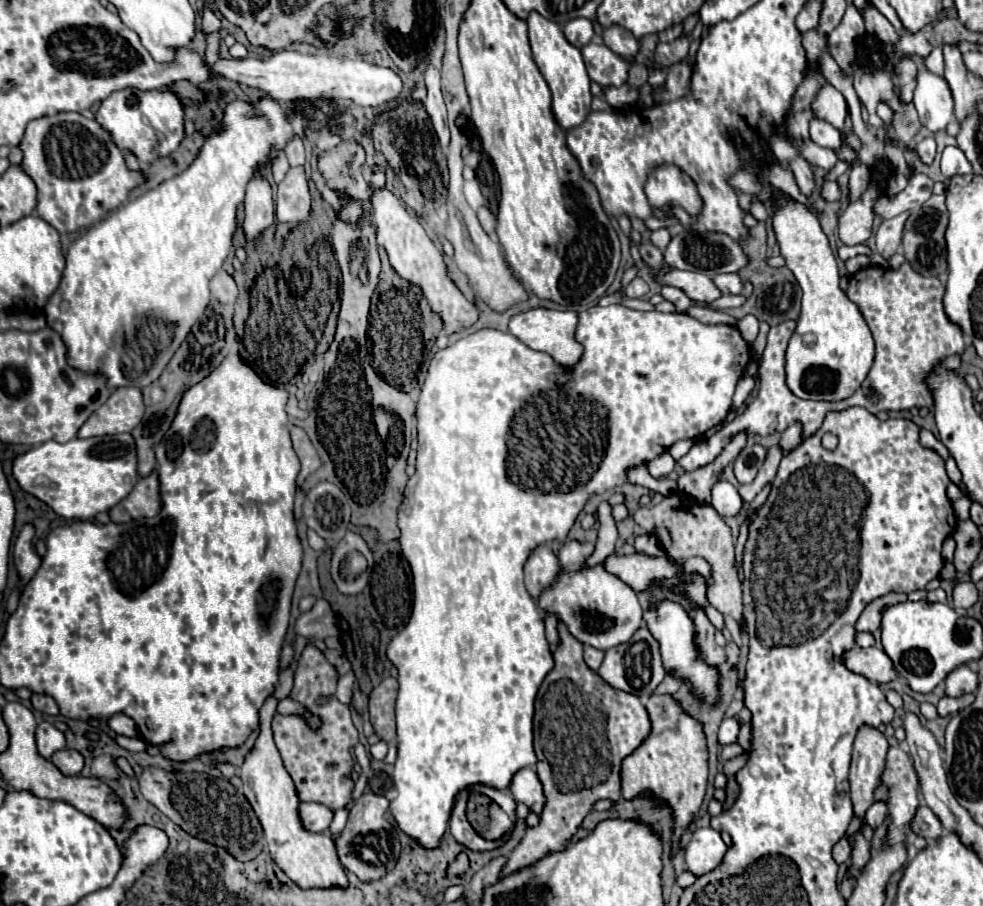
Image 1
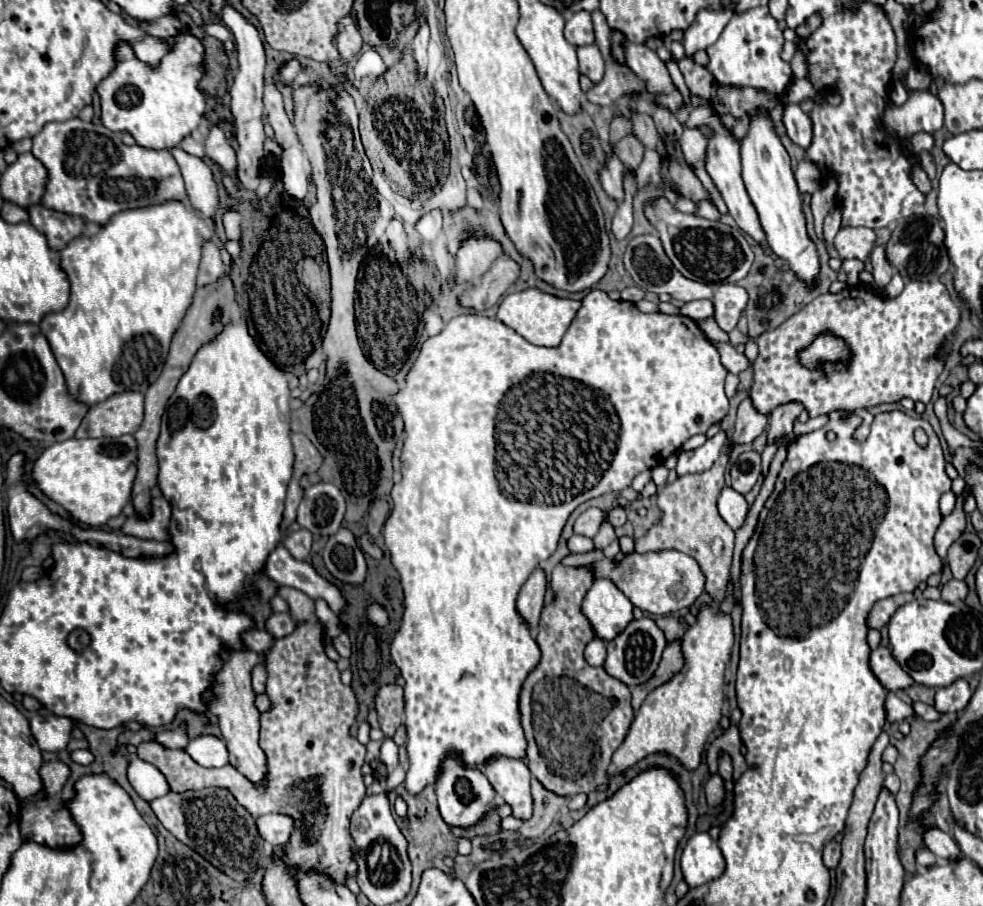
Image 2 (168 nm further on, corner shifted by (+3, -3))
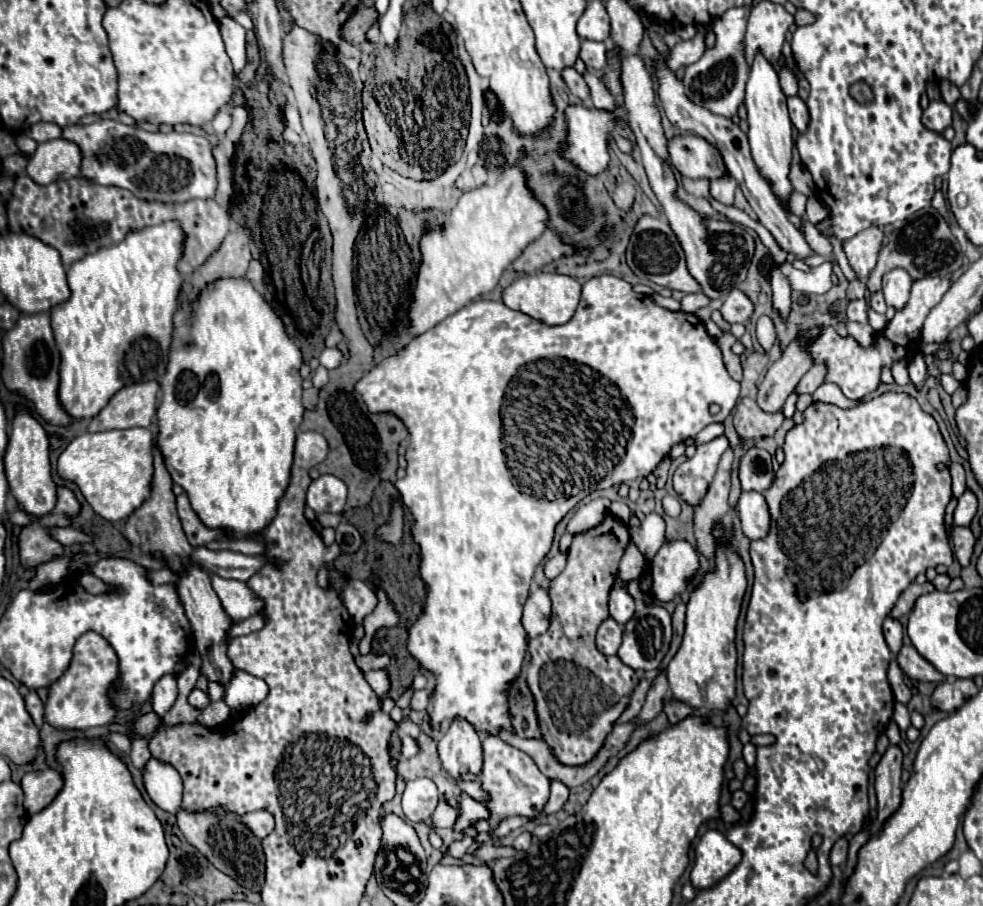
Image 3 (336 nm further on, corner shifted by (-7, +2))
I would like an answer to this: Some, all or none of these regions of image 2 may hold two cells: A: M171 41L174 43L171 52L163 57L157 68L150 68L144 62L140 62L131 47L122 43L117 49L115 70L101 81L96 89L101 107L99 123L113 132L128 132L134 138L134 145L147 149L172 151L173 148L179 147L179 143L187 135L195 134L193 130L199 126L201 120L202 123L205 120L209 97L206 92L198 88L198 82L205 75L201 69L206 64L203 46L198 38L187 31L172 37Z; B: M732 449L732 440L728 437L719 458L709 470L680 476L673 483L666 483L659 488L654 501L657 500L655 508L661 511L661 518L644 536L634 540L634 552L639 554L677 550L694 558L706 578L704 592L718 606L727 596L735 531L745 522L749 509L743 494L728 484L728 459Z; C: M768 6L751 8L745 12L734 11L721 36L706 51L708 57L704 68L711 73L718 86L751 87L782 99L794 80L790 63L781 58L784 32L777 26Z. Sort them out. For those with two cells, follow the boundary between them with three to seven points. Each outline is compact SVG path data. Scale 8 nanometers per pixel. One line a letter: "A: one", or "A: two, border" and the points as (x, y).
A: one
B: two, border (727, 484), (718, 493), (716, 508), (720, 517), (734, 531)
C: one

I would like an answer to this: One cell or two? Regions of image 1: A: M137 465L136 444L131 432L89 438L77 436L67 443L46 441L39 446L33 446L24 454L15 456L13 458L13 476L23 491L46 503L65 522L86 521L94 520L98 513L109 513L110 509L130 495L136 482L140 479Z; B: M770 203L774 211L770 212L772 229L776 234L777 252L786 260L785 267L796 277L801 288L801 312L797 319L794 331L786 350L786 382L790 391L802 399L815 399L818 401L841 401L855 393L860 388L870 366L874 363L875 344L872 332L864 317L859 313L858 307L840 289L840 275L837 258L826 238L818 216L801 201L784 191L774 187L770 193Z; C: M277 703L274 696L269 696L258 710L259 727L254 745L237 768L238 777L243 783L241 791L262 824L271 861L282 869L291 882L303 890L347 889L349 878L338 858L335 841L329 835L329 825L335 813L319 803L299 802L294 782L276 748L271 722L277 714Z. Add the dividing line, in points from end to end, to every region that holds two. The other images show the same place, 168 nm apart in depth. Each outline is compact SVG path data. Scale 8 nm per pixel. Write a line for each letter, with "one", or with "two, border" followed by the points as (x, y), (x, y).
A: one
B: one
C: two, border (299, 802), (297, 804), (297, 814), (301, 826), (312, 832), (326, 831), (328, 833)

